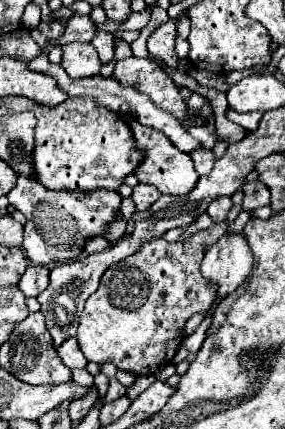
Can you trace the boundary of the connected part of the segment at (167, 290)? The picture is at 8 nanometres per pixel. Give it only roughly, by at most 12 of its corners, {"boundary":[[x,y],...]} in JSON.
{"boundary":[[226,223],[156,237],[86,299],[84,357],[134,375],[170,365],[214,303],[200,273]]}

